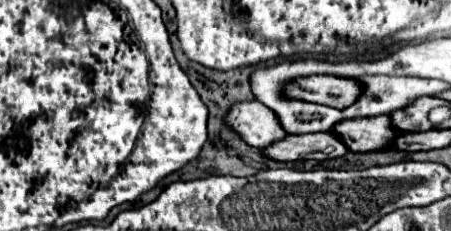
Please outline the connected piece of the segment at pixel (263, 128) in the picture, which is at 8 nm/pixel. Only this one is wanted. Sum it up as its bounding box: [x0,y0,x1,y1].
[224,101,286,149]

